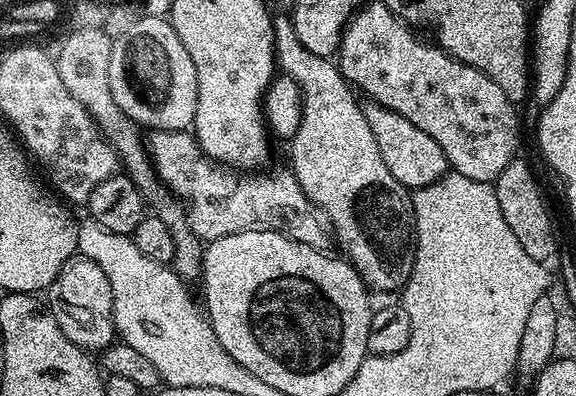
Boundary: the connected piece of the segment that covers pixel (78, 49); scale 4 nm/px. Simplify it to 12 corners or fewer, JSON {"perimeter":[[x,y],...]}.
{"perimeter":[[80,32],[56,53],[124,175],[173,240],[171,267],[202,275],[203,242],[161,183],[142,129],[111,98],[113,41]]}

